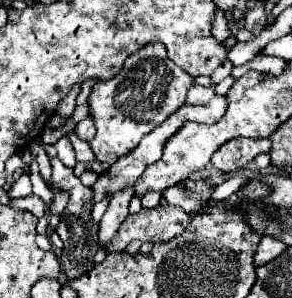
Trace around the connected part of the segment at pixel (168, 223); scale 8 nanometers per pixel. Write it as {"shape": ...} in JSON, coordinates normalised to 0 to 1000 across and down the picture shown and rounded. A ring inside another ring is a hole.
{"shape":[[[541,688],[527,701],[486,701],[466,721],[438,721],[411,755],[397,802],[370,822],[370,842],[425,842],[445,809],[555,815],[582,809],[637,775],[658,735],[610,695]]]}

